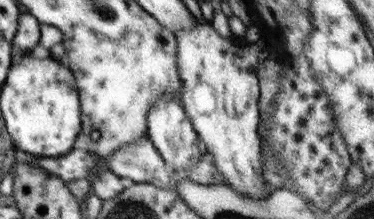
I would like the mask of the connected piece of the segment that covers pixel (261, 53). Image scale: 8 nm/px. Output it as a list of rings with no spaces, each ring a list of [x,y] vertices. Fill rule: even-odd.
[[[195,18],[195,25],[189,29],[177,29],[176,66],[182,83],[180,103],[185,109],[195,133],[202,142],[205,150],[215,159],[217,169],[231,189],[238,194],[255,200],[265,200],[265,178],[263,178],[263,148],[258,138],[258,125],[261,119],[259,110],[260,85],[258,69],[265,59],[271,57],[271,46],[265,40],[259,40],[251,46],[239,46],[229,39],[225,39],[215,31],[211,22],[199,21]]]

